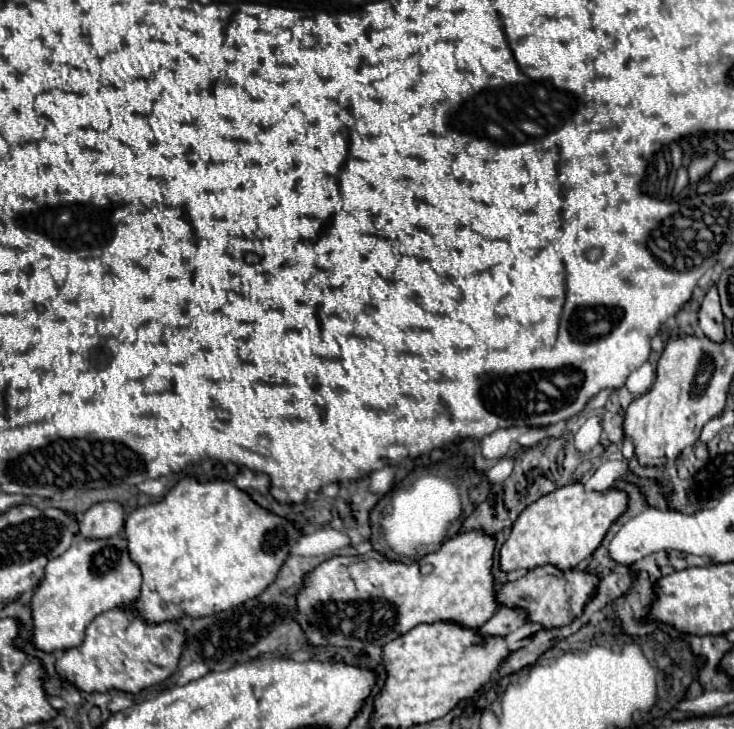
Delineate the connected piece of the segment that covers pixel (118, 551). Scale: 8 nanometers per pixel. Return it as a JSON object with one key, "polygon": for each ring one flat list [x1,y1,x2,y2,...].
{"polygon":[[77,536,69,550,47,564,45,578,31,600,35,646,45,652,77,648,83,642,87,624,95,616,135,600,139,596,139,588,141,572,131,560,127,540,123,540,123,536,103,540,83,540,83,536]]}

